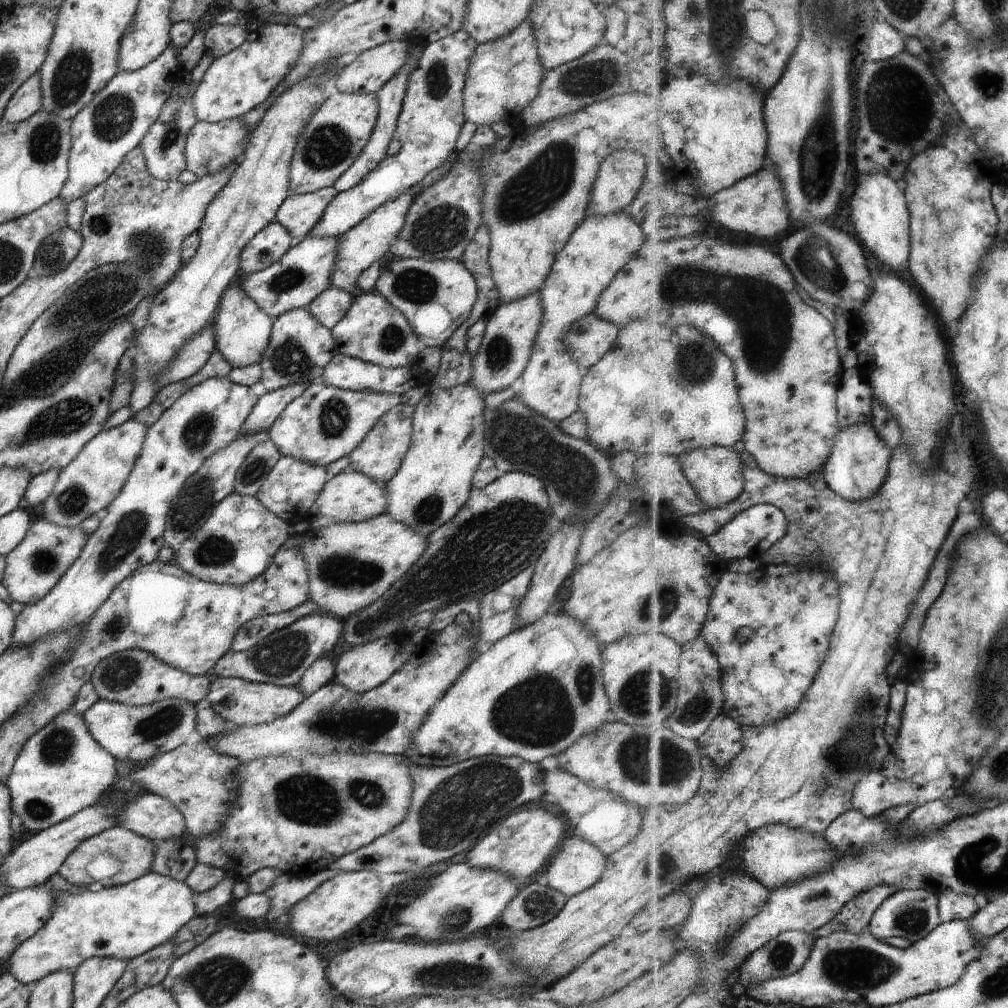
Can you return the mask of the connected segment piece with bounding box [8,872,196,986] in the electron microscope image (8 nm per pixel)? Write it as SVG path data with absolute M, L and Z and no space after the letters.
M150 872L125 885L88 887L69 883L60 873L53 874L45 886L51 889L53 909L47 923L39 931L16 947L8 966L10 974L21 983L31 986L52 973L73 970L92 957L114 957L132 960L155 946L170 941L183 924L194 918L195 895L186 886L166 875Z

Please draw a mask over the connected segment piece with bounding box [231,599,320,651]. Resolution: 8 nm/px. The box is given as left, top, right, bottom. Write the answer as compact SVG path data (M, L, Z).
M309 599L292 610L260 618L253 618L245 622L235 634L231 644L233 651L245 651L252 648L257 642L266 638L269 634L282 630L284 627L295 623L305 616L320 612L319 606Z

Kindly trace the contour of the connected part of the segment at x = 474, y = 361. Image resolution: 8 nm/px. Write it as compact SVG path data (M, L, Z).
M538 292L502 303L488 320L477 356L471 359L471 382L484 396L517 385L534 348L542 324L543 306Z

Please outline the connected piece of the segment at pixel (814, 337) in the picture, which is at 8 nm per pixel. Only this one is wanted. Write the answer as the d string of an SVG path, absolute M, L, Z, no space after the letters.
M708 237L646 240L600 294L594 313L618 328L629 322L649 321L674 327L694 325L701 330L716 314L734 316L740 326L738 337L722 347L735 361L741 401L747 411L747 433L743 440L746 449L768 474L805 479L824 472L845 424L839 415L842 357L834 323L802 298L798 284L785 260L764 246L744 246Z

